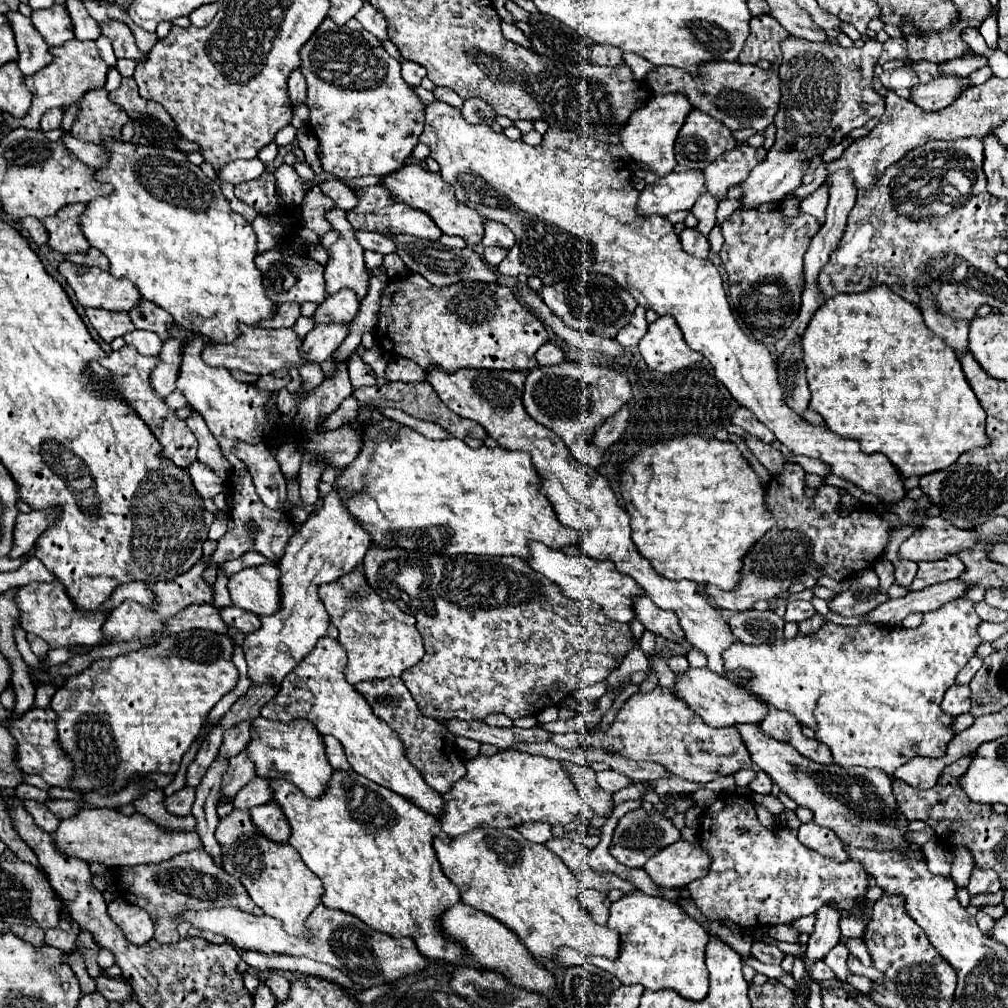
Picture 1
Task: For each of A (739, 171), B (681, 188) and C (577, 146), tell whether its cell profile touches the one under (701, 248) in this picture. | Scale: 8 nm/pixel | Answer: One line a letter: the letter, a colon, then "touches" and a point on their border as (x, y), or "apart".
A: apart
B: apart
C: touches (687, 252)

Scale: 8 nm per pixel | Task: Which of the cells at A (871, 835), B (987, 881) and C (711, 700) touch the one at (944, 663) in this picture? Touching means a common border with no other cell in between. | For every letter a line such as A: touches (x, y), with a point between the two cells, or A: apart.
A: touches (850, 766)
B: apart
C: touches (759, 697)

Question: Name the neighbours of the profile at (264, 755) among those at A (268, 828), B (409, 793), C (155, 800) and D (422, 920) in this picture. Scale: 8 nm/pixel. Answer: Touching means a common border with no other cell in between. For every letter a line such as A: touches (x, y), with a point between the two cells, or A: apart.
A: apart
B: touches (293, 720)
C: apart
D: touches (301, 790)

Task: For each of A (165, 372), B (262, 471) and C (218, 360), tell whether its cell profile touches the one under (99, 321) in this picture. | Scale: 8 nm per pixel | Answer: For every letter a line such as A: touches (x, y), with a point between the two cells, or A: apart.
A: apart
B: apart
C: apart

